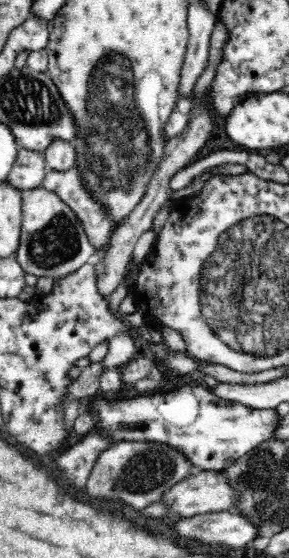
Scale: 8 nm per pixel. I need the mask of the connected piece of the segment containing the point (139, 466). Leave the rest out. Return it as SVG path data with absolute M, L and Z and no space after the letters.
M120 441L110 445L96 458L86 482L88 496L102 502L122 502L136 510L157 503L164 490L193 471L190 461L172 445Z

